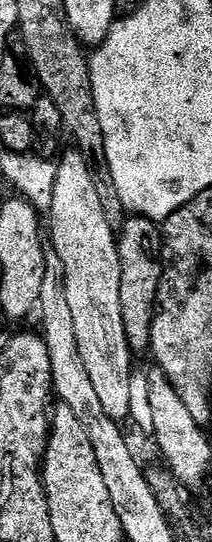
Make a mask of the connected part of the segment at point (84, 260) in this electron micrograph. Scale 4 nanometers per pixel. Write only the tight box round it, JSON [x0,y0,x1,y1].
[49,149,133,421]

